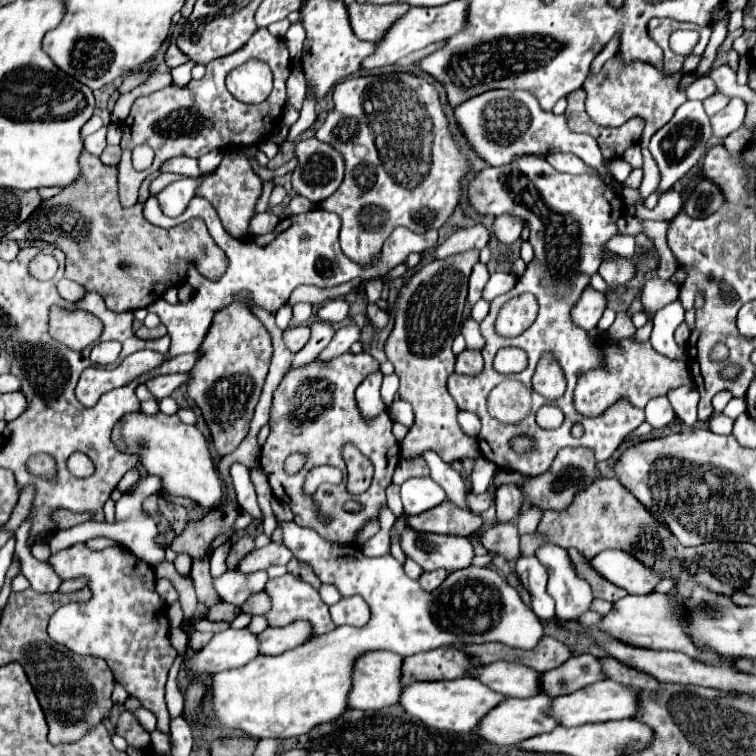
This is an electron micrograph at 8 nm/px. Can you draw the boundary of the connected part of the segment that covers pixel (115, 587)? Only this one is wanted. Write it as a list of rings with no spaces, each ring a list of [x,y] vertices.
[[[77,543],[69,549],[59,551],[57,555],[51,555],[49,563],[55,567],[57,575],[61,579],[75,579],[75,577],[87,577],[89,579],[89,589],[93,591],[93,597],[84,603],[70,603],[61,606],[51,617],[49,621],[49,637],[57,641],[59,645],[71,649],[73,653],[79,655],[95,655],[103,657],[115,679],[123,683],[129,695],[135,695],[141,705],[149,711],[153,711],[157,719],[157,729],[169,735],[169,711],[165,705],[165,683],[169,669],[177,657],[177,651],[169,643],[169,621],[165,623],[165,605],[161,597],[155,593],[155,571],[151,565],[135,557],[133,553],[111,547],[103,551],[91,551],[83,543]]]

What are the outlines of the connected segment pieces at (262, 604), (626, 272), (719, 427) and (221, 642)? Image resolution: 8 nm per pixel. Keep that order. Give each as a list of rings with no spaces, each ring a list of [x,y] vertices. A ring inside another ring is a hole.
[[[259,591],[259,593],[251,595],[251,597],[245,601],[245,605],[241,607],[241,611],[247,613],[247,615],[263,615],[263,613],[267,613],[269,607],[271,607],[269,597],[265,595],[265,591]]]
[[[617,257],[613,261],[605,261],[599,267],[599,275],[605,279],[609,287],[617,287],[627,283],[635,275],[635,259],[625,259]]]
[[[713,413],[711,419],[709,419],[709,429],[713,433],[721,433],[721,435],[725,433],[725,435],[729,435],[731,433],[731,425],[733,425],[733,419],[725,417],[723,413]]]
[[[227,629],[213,635],[213,639],[203,649],[187,659],[185,671],[189,671],[191,677],[215,675],[227,669],[241,667],[257,655],[259,647],[255,635],[251,635],[247,629]]]

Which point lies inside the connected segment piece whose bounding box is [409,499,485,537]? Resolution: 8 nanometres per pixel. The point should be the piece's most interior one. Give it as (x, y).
(446, 518)

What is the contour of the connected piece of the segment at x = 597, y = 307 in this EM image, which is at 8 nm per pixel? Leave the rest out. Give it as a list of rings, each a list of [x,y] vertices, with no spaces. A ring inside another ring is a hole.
[[[587,287],[571,309],[571,321],[577,327],[589,331],[589,329],[597,327],[597,321],[601,319],[603,309],[605,309],[605,295]]]

